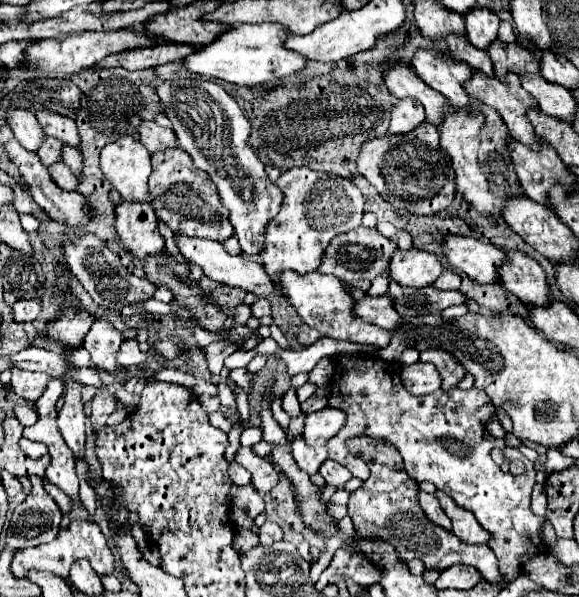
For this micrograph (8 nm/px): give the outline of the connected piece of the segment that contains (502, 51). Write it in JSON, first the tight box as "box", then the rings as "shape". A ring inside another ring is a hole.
{"box":[487,38,539,80],"shape":[[[499,38],[491,44],[491,48],[487,48],[491,62],[493,62],[493,70],[495,70],[495,78],[505,80],[507,72],[539,72],[539,62],[533,58],[533,54],[523,48],[519,42],[511,42],[505,44]]]}

